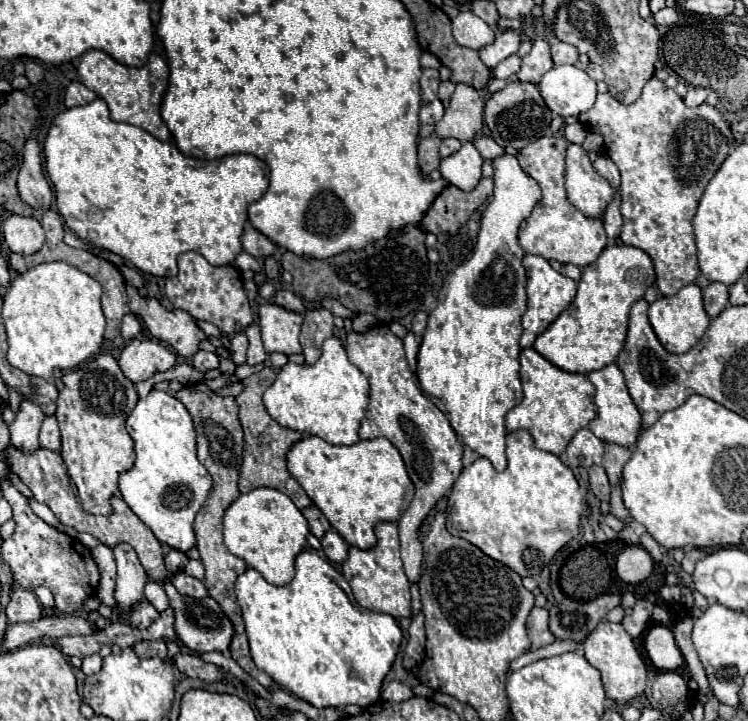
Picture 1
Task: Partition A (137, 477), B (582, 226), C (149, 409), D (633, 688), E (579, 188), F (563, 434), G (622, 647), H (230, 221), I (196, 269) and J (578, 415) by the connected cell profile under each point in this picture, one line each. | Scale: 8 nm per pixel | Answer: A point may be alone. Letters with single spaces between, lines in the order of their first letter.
A C
B
D G
E
F J
H
I

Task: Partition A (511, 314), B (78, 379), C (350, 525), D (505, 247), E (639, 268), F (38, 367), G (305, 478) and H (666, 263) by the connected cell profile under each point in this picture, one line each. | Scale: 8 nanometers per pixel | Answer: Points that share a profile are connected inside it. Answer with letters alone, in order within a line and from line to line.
A D
B
C G
E
F
H

